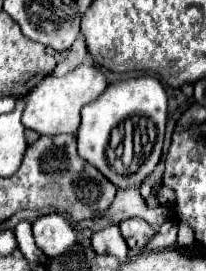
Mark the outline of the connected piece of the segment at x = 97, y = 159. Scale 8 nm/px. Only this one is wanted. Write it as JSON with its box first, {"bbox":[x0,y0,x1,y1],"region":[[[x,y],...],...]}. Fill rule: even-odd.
{"bbox":[76,76,168,188],"region":[[[138,76],[138,78],[128,78],[128,80],[108,84],[108,88],[104,90],[104,94],[100,94],[100,98],[96,98],[94,102],[90,102],[82,108],[82,124],[80,124],[78,134],[76,134],[78,154],[86,162],[96,166],[102,174],[106,174],[106,178],[110,178],[110,182],[114,182],[116,188],[128,188],[128,186],[134,186],[134,184],[142,184],[142,180],[154,170],[154,166],[160,160],[167,119],[168,97],[164,92],[164,86],[160,84],[160,80],[156,76]],[[126,118],[140,118],[140,122],[146,122],[144,124],[146,128],[142,128],[142,130],[150,132],[150,134],[144,134],[144,140],[142,140],[142,146],[144,146],[142,152],[144,154],[140,158],[140,168],[134,174],[118,174],[106,162],[106,146],[108,146],[108,140],[110,140],[110,132],[112,132],[114,126],[118,126],[118,122],[122,122]]]}

